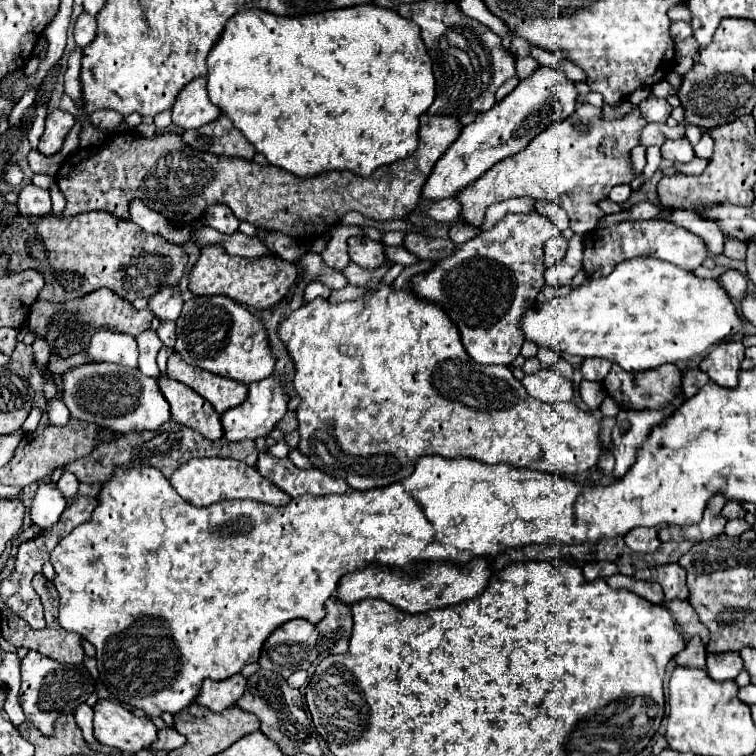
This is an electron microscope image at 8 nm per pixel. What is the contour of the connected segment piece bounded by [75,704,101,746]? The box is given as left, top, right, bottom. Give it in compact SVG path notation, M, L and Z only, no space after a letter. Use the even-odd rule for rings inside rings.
M79 704L75 710L75 720L79 724L79 728L83 730L83 738L89 746L93 744L101 744L95 736L93 736L93 708L89 704Z

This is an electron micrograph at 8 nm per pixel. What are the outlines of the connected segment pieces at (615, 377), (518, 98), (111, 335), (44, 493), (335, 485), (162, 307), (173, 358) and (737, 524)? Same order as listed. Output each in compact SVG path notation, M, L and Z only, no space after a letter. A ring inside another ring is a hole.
M613 364L603 380L603 388L623 410L657 410L669 406L675 398L685 398L681 390L681 370L675 364L663 364L645 372L625 372L619 364Z
M541 66L533 76L521 80L519 86L509 96L505 96L505 100L497 102L489 112L479 114L475 122L467 124L461 130L461 136L437 160L431 176L423 186L421 200L439 202L451 198L463 188L467 188L467 184L473 184L477 178L481 178L489 168L493 168L503 158L509 158L525 150L537 134L545 132L545 128L573 114L575 98L575 84L567 80L561 70Z
M111 330L95 332L89 348L83 350L95 364L113 362L129 368L137 368L137 342L129 334L119 334Z
M41 484L31 506L31 518L41 530L49 530L53 524L57 524L59 516L67 508L65 498L57 490L55 484Z
M267 452L259 454L257 470L291 498L301 494L343 494L349 490L345 480L337 480L317 468L295 468L287 458L273 458Z
M163 288L153 298L149 298L149 308L155 314L155 318L159 318L161 322L165 320L175 322L181 314L181 306L183 306L183 300L177 288Z
M173 352L169 356L167 376L193 388L199 396L203 396L207 402L211 402L211 406L219 414L245 402L247 392L249 392L245 384L239 384L235 380L229 380L229 378L223 378L223 376L211 374L207 370L185 364L177 352Z
M729 520L725 526L725 534L727 536L741 536L743 532L747 532L751 526L745 520Z

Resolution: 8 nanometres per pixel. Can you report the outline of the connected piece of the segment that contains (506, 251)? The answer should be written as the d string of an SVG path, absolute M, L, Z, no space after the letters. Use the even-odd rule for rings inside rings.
M507 214L489 232L461 244L449 258L415 274L407 290L417 298L437 304L457 326L467 354L479 364L513 364L521 352L521 320L545 286L543 244L559 230L549 218L531 214Z

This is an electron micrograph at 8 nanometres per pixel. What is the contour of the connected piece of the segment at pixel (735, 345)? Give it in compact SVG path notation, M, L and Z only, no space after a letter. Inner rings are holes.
M737 340L721 342L713 346L713 350L701 360L699 368L709 374L711 382L723 388L735 388L743 352L745 352L745 346Z

